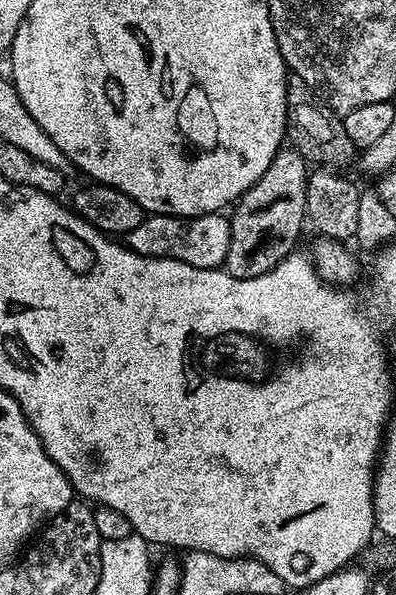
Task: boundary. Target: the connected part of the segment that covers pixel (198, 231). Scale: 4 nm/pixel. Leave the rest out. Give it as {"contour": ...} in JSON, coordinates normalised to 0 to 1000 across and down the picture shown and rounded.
{"contour":[[[556,356],[518,363],[366,361],[338,387],[318,392],[318,408],[331,424],[379,434],[417,430],[449,440],[470,440],[492,450],[553,452],[581,420],[581,368]]]}

